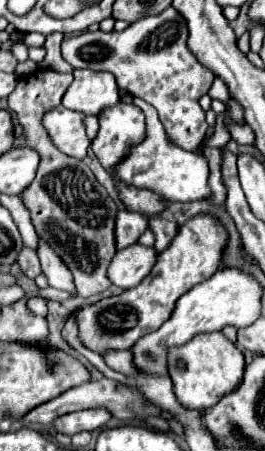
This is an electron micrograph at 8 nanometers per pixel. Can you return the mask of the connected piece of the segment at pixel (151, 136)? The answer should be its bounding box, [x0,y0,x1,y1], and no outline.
[116,98,210,202]

